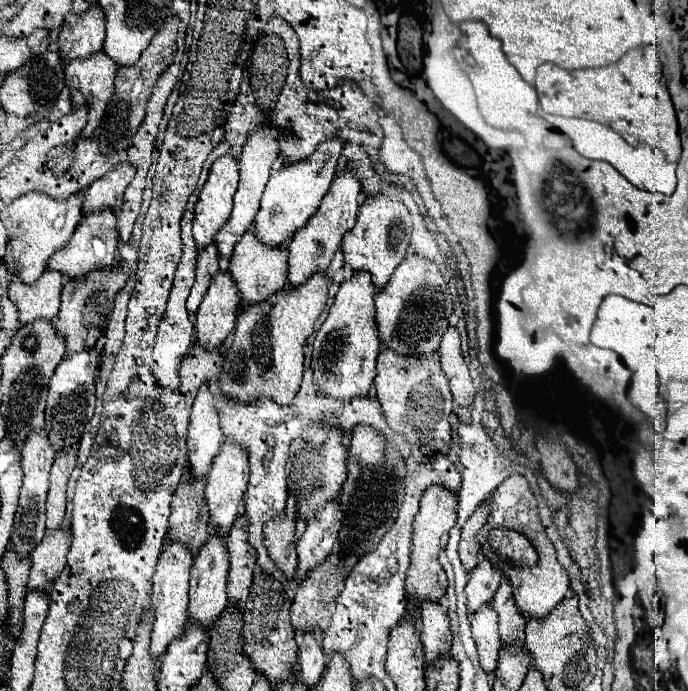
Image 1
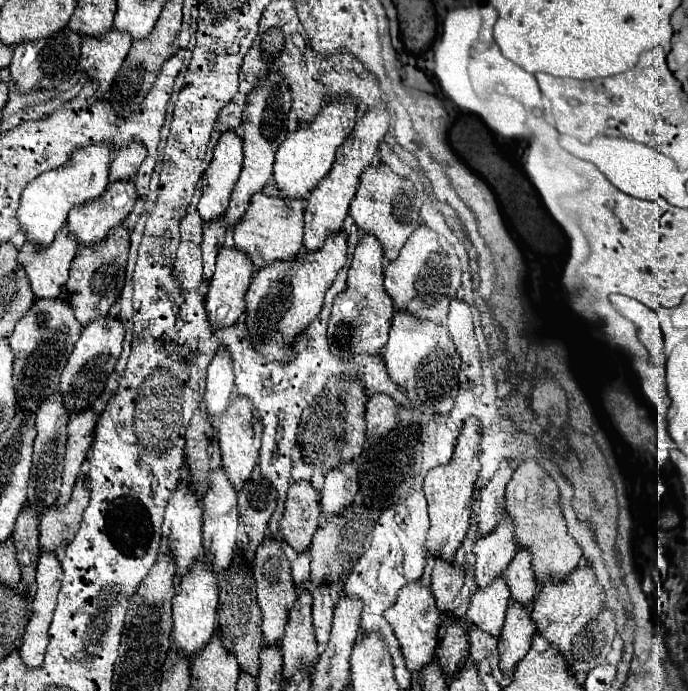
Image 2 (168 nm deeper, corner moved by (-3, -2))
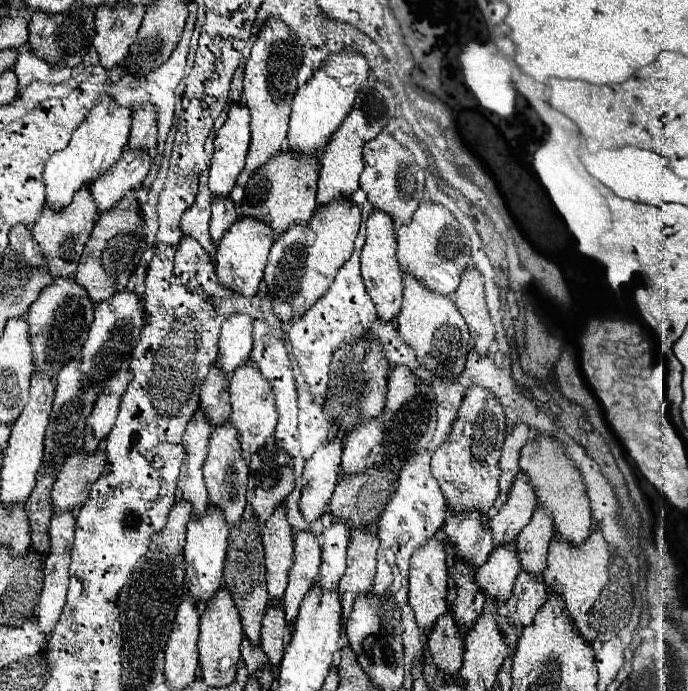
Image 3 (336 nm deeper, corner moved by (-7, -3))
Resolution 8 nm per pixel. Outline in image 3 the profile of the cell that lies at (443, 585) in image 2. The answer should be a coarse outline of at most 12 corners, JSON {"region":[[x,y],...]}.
{"region":[[479,509],[449,511],[445,541],[473,567],[493,549],[493,535]]}

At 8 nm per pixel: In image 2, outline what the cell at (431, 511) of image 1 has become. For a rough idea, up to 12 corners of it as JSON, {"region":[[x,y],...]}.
{"region":[[479,426],[461,430],[453,460],[427,472],[425,552],[453,562],[469,528]]}

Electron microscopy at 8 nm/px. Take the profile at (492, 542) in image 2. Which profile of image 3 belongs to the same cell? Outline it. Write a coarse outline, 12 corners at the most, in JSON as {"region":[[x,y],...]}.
{"region":[[519,471],[507,503],[489,519],[495,545],[513,543],[537,495]]}

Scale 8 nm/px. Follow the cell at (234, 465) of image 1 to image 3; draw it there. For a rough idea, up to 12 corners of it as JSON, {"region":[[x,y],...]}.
{"region":[[249,357],[233,371],[231,421],[243,453],[275,431],[273,387]]}

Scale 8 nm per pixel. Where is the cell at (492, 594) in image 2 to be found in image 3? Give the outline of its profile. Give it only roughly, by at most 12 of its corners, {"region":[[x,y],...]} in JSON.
{"region":[[495,547],[477,569],[487,599],[507,601],[521,569],[517,549]]}

